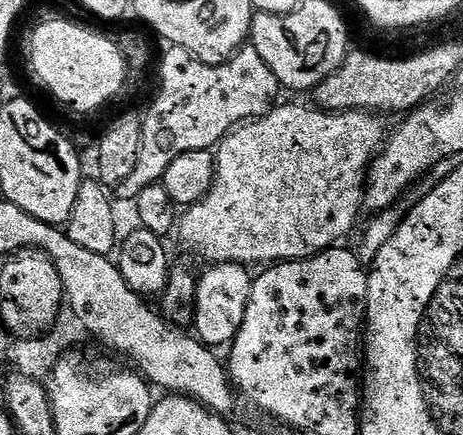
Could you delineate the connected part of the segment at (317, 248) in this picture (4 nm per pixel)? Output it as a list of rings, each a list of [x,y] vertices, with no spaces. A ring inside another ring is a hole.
[[[288,103],[285,107],[276,105],[269,110],[267,115],[260,116],[245,122],[243,125],[231,131],[227,137],[215,148],[216,176],[210,193],[206,193],[204,199],[199,199],[195,205],[187,208],[178,219],[178,236],[184,242],[188,251],[193,251],[200,259],[205,259],[205,264],[218,263],[264,263],[260,265],[272,265],[277,261],[291,261],[293,259],[311,259],[319,255],[321,251],[327,251],[335,247],[356,227],[356,218],[360,215],[360,207],[365,206],[364,188],[368,167],[376,158],[381,147],[386,142],[386,130],[379,114],[371,111],[325,111],[315,105],[303,107],[300,103]]]

